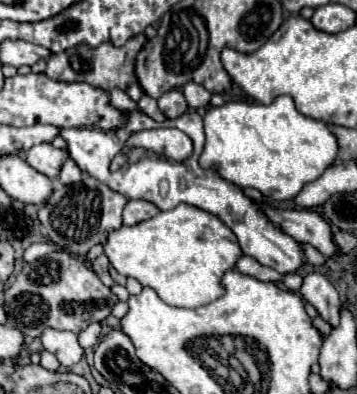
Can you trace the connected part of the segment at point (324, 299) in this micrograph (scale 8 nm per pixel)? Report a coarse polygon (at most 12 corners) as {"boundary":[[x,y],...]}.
{"boundary":[[309,272],[299,292],[337,326],[341,298],[323,274]]}

